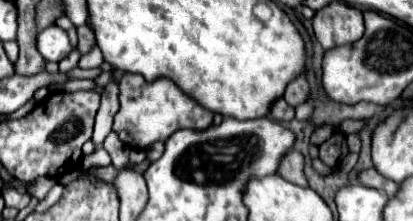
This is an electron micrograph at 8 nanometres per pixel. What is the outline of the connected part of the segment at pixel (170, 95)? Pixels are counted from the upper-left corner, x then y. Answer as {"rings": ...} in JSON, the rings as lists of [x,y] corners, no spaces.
{"rings":[[[122,74],[120,78],[120,110],[114,116],[112,130],[128,148],[150,148],[158,140],[166,140],[180,128],[206,130],[212,124],[212,112],[188,98],[172,80],[156,78],[146,82],[140,74]]]}

